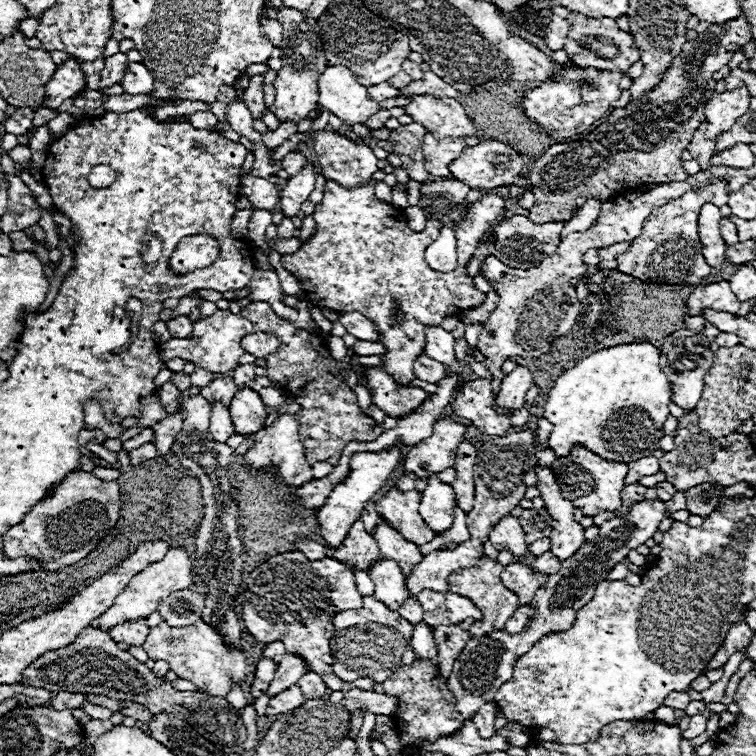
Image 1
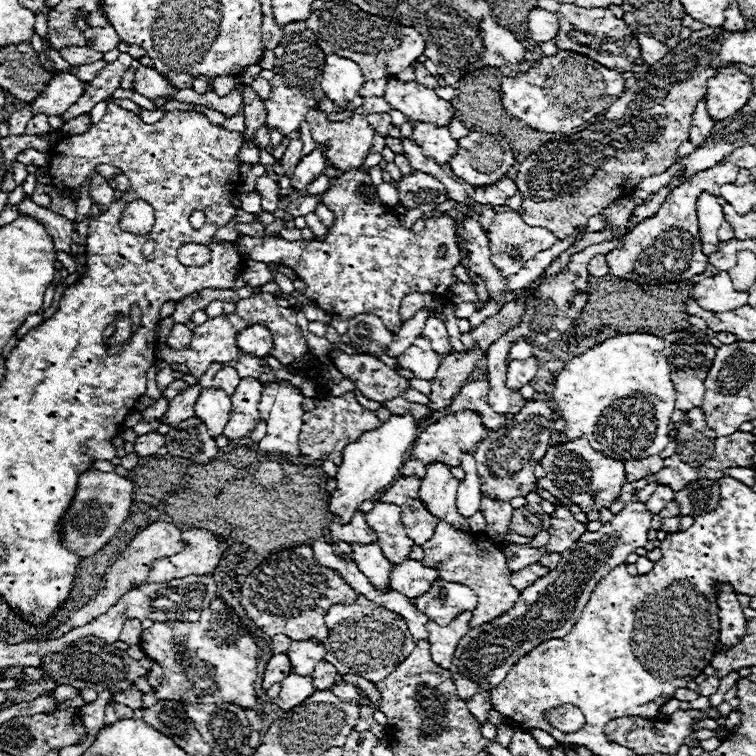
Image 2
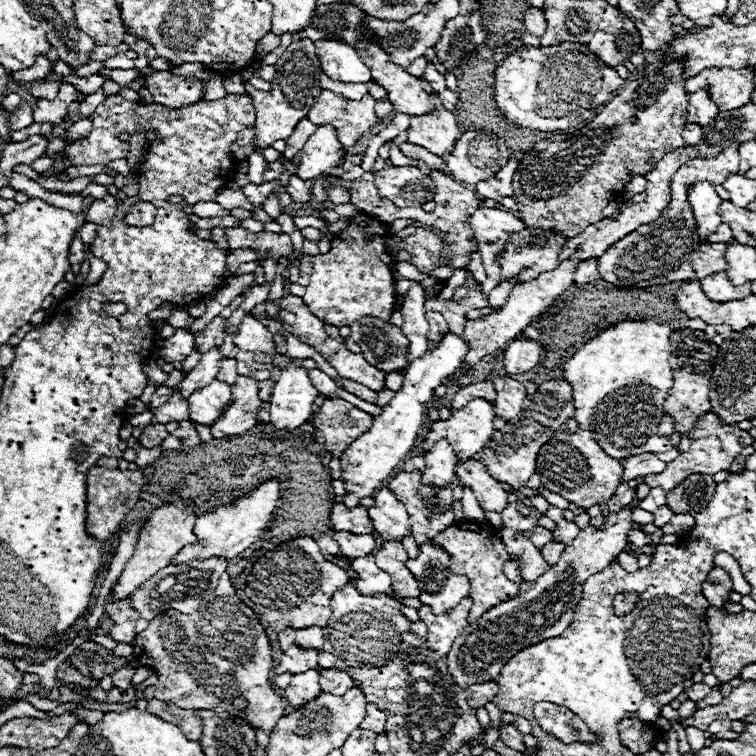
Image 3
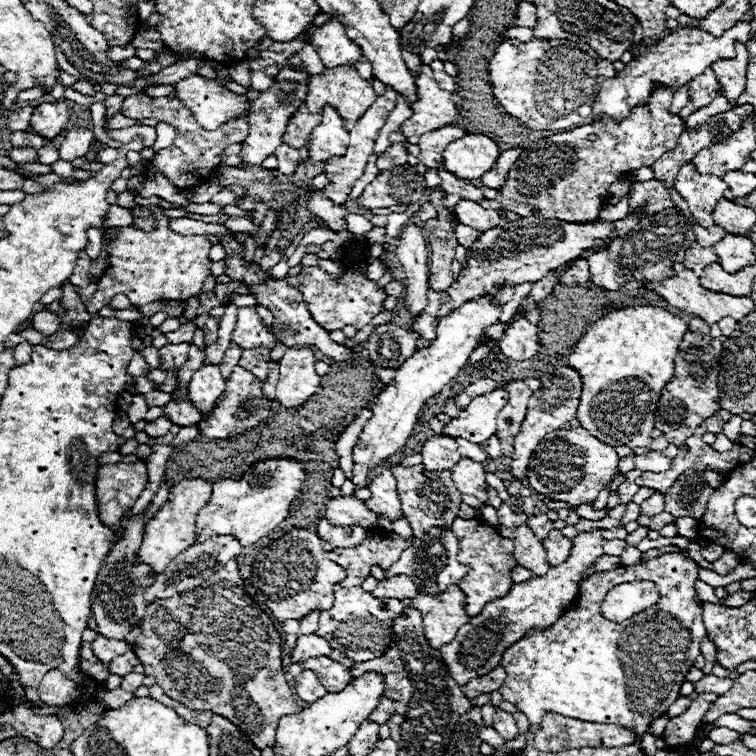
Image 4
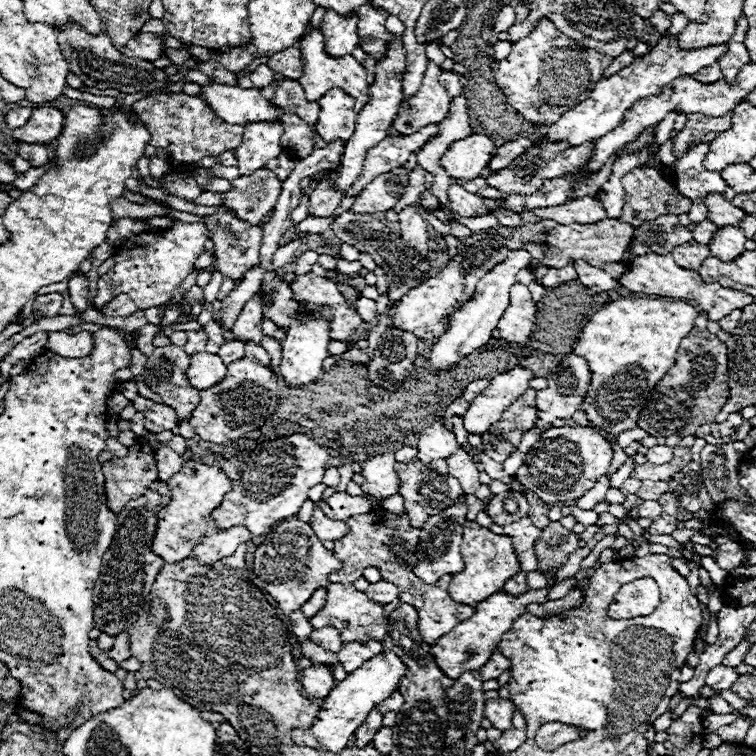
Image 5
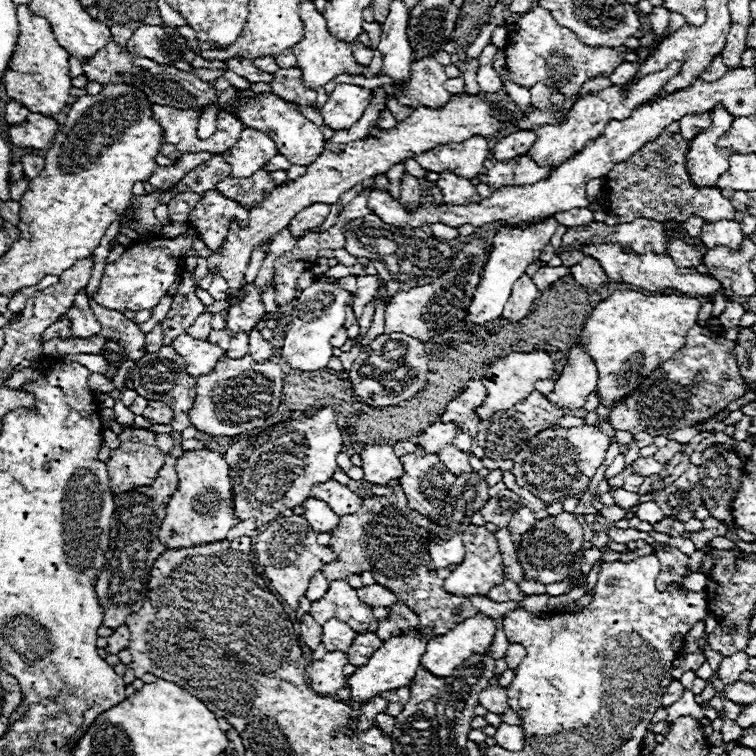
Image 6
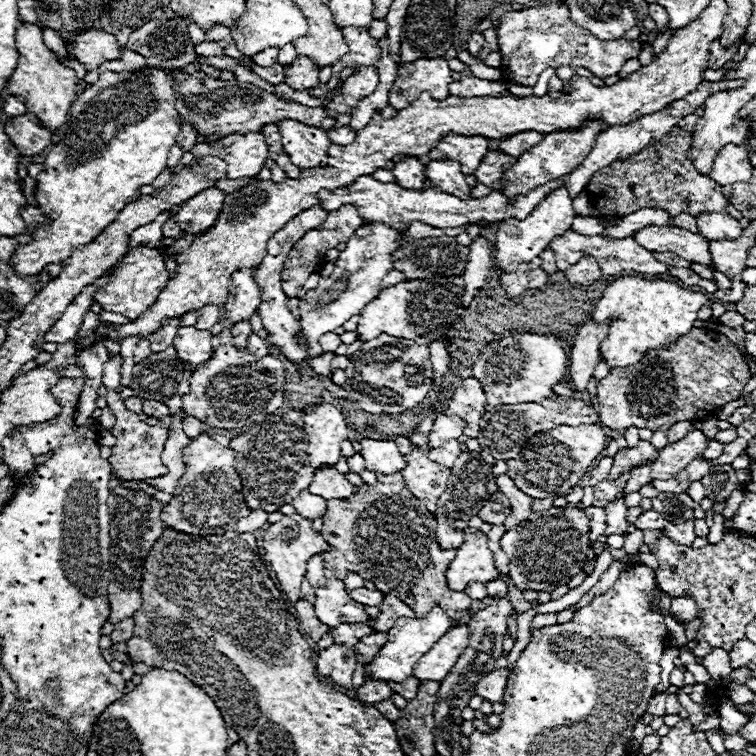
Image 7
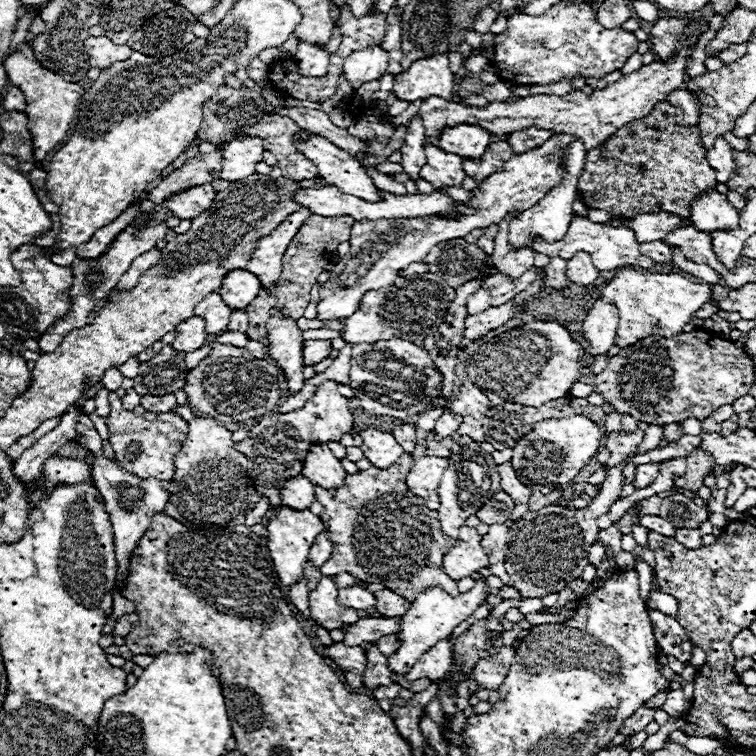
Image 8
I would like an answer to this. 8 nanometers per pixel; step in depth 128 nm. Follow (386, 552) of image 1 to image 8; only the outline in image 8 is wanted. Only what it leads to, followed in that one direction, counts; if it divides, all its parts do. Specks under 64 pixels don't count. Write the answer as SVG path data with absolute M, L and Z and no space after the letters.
M370 428L370 430L362 430L360 436L364 440L362 452L376 468L382 468L382 470L390 468L404 454L404 450L400 448L400 444L394 440L390 432L380 432Z

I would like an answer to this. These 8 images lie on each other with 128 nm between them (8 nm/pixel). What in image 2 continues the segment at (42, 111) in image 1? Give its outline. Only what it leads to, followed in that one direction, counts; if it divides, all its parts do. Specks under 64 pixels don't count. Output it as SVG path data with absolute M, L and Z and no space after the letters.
M42 114L34 116L26 126L26 134L46 134L50 130L52 130L52 126L48 124L48 118L42 116Z

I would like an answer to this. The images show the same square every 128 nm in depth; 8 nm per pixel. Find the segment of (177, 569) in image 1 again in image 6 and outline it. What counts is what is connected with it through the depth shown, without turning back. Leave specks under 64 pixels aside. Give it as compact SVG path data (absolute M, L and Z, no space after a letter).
M322 408L312 418L280 422L262 430L258 436L238 440L224 454L232 476L234 516L240 522L254 518L256 526L262 526L274 522L282 510L300 506L310 496L314 484L322 484L334 474L340 450L342 434L336 426L332 408Z

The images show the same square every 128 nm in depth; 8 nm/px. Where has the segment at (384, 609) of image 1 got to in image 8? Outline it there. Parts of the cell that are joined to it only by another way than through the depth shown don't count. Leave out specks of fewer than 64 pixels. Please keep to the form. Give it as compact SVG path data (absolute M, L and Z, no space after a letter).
M326 576L320 580L316 590L310 592L310 614L312 620L326 630L336 630L344 624L354 624L360 620L354 608L344 608L338 604L338 586Z

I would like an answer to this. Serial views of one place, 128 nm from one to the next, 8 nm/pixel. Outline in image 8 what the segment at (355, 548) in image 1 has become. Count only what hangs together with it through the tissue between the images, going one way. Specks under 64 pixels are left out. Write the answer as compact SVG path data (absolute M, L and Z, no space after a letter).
M316 446L304 460L304 472L302 472L314 486L332 490L344 486L346 472L340 464L340 460L328 450L328 446Z

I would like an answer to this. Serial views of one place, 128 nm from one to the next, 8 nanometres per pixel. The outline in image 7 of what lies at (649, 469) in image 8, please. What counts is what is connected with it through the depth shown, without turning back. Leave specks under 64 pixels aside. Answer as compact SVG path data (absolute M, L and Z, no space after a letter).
M634 470L632 474L630 474L630 478L628 478L628 482L626 482L626 488L624 488L624 492L628 494L628 492L638 492L644 484L648 484L650 482L650 470Z

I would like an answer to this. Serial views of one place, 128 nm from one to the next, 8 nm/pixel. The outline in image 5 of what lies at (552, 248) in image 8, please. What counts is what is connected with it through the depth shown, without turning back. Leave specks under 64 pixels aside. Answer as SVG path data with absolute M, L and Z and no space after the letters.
M654 254L652 256L642 256L642 258L636 258L634 264L632 264L632 270L620 278L620 284L632 292L642 292L642 294L656 294L656 296L662 296L662 298L674 298L674 300L682 300L682 302L688 302L688 300L694 300L696 306L708 314L708 320L712 322L718 322L722 320L724 316L728 316L732 310L742 310L744 306L752 304L754 298L746 292L740 292L740 290L732 290L732 288L724 288L716 282L702 282L700 274L694 272L694 270L686 270L682 266L678 266L672 258L672 254Z

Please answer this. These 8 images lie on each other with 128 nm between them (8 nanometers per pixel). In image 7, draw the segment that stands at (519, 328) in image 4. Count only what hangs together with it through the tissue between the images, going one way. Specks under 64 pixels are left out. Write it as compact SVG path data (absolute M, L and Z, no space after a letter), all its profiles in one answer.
M520 264L520 268L514 274L502 274L502 286L510 300L520 300L528 292L528 284L530 284L528 272L530 272L530 266Z

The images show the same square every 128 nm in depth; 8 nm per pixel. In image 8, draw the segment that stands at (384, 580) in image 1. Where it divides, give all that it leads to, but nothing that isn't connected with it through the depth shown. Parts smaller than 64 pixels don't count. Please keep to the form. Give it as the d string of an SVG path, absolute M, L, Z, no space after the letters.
M296 476L296 480L290 480L286 484L286 488L282 490L282 506L294 508L294 510L306 510L310 508L312 502L316 502L316 494L314 494L314 484L304 478L304 476Z

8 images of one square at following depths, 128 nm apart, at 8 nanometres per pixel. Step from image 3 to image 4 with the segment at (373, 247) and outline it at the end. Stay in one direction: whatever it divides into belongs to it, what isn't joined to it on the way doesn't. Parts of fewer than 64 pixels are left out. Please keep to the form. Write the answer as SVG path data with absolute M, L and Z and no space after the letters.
M352 240L352 242L342 246L344 272L342 272L342 276L338 280L332 274L324 272L320 266L304 267L297 275L301 282L298 290L302 292L304 302L308 304L308 310L312 312L312 318L322 328L328 328L328 332L342 330L348 324L352 324L354 328L362 328L362 326L370 324L370 320L384 310L382 308L382 304L386 300L384 288L380 288L376 280L370 280L366 276L366 272L358 272L360 270L360 262L364 260L364 250L368 246L370 246L368 242L362 244L360 240Z

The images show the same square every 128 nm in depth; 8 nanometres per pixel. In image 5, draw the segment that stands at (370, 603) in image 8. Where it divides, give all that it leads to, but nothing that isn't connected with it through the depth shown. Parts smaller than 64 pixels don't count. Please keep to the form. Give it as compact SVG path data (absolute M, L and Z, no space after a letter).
M384 580L371 583L364 593L368 598L376 600L378 604L390 604L392 600L396 600L400 596L398 587Z

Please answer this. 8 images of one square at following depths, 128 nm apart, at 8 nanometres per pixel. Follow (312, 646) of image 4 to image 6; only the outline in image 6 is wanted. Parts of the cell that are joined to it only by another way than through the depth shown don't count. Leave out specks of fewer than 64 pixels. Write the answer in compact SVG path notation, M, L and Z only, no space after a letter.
M328 620L322 626L322 644L326 646L328 652L346 652L354 638L356 632L340 620Z

